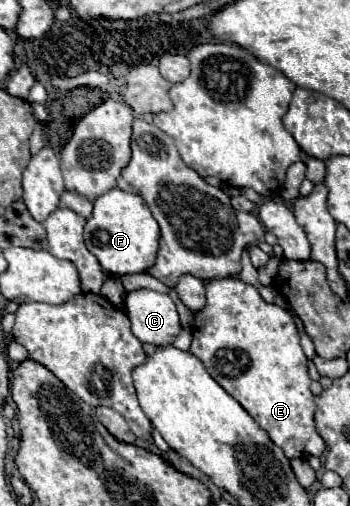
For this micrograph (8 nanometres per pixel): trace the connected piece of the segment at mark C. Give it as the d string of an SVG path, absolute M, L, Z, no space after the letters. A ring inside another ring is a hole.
M133 290L127 294L125 310L131 322L131 332L143 344L169 346L181 332L179 314L169 294Z

